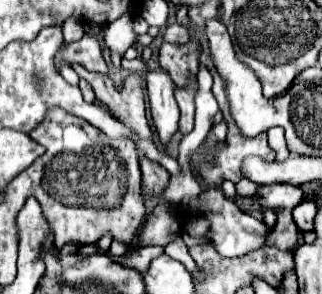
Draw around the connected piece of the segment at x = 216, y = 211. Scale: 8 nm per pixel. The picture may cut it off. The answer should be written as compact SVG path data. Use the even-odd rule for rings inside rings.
M208 188L204 190L200 196L200 202L204 206L210 208L210 212L202 214L208 218L210 222L210 228L208 228L208 242L216 248L216 252L220 256L242 256L242 254L248 254L260 246L264 246L264 236L266 232L270 230L262 220L256 220L254 216L242 212L234 200L226 198L224 192L220 188Z

